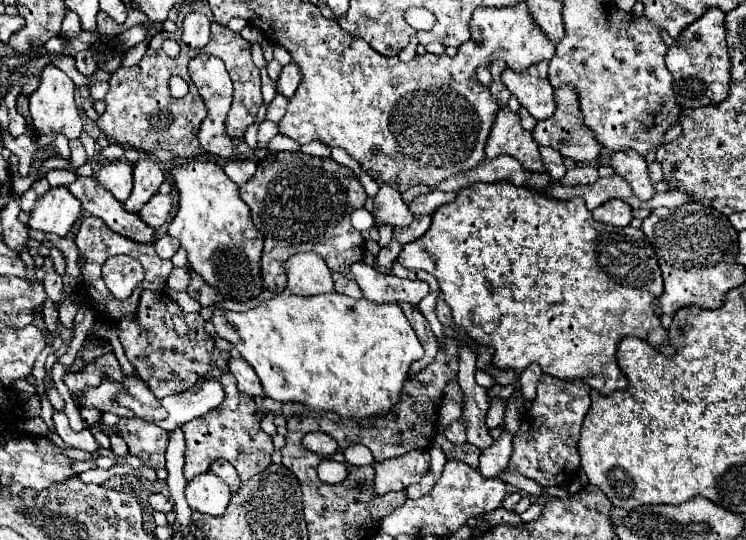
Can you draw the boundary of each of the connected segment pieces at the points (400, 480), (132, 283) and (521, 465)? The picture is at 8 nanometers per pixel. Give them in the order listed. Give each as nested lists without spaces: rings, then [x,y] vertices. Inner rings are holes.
[[[412,451],[402,457],[380,461],[374,465],[374,493],[386,495],[390,491],[402,491],[412,483],[418,483],[430,467],[428,451]]]
[[[116,255],[104,263],[102,279],[114,297],[126,299],[142,283],[144,269],[139,261],[127,255]]]
[[[542,375],[536,399],[532,409],[522,415],[520,431],[514,435],[514,453],[512,461],[518,465],[518,471],[534,479],[542,487],[564,485],[580,467],[580,429],[582,421],[590,409],[590,389],[580,381],[560,381],[548,375]]]

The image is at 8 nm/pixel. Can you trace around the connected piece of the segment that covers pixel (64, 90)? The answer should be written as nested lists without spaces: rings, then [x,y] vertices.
[[[48,63],[44,67],[40,85],[30,95],[30,115],[32,115],[32,123],[38,131],[38,135],[48,135],[54,131],[54,133],[64,133],[68,139],[78,139],[82,133],[82,117],[80,117],[80,109],[74,101],[74,83],[64,71],[60,71],[52,63]]]

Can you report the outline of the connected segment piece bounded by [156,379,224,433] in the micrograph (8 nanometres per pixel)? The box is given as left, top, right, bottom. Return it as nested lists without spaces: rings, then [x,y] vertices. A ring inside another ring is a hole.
[[[206,379],[200,385],[188,389],[186,393],[162,399],[162,405],[166,405],[168,409],[168,417],[163,421],[158,421],[156,425],[170,433],[170,429],[176,429],[196,417],[202,417],[214,407],[218,407],[222,397],[224,397],[224,391],[222,391],[220,381]]]

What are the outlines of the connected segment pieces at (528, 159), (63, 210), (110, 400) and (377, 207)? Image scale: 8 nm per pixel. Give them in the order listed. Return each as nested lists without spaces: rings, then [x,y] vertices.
[[[508,107],[498,111],[490,137],[486,141],[486,155],[490,159],[496,159],[498,155],[504,153],[518,159],[528,171],[536,173],[546,171],[538,153],[538,145],[532,137],[532,131],[522,129],[518,123],[518,113],[512,113]]]
[[[54,187],[38,199],[36,207],[32,209],[28,227],[64,237],[72,231],[80,215],[82,203],[68,191],[68,187]]]
[[[104,377],[102,383],[98,387],[92,387],[92,389],[86,389],[84,393],[76,395],[74,401],[80,405],[80,407],[96,407],[100,409],[102,413],[110,411],[110,413],[116,413],[118,417],[134,417],[134,413],[126,407],[120,407],[118,401],[116,401],[116,395],[120,393],[122,385],[114,379],[108,379]]]
[[[382,183],[378,195],[374,197],[374,217],[376,221],[390,223],[394,227],[406,227],[414,219],[402,199],[402,193],[396,189],[396,185],[390,183]]]

